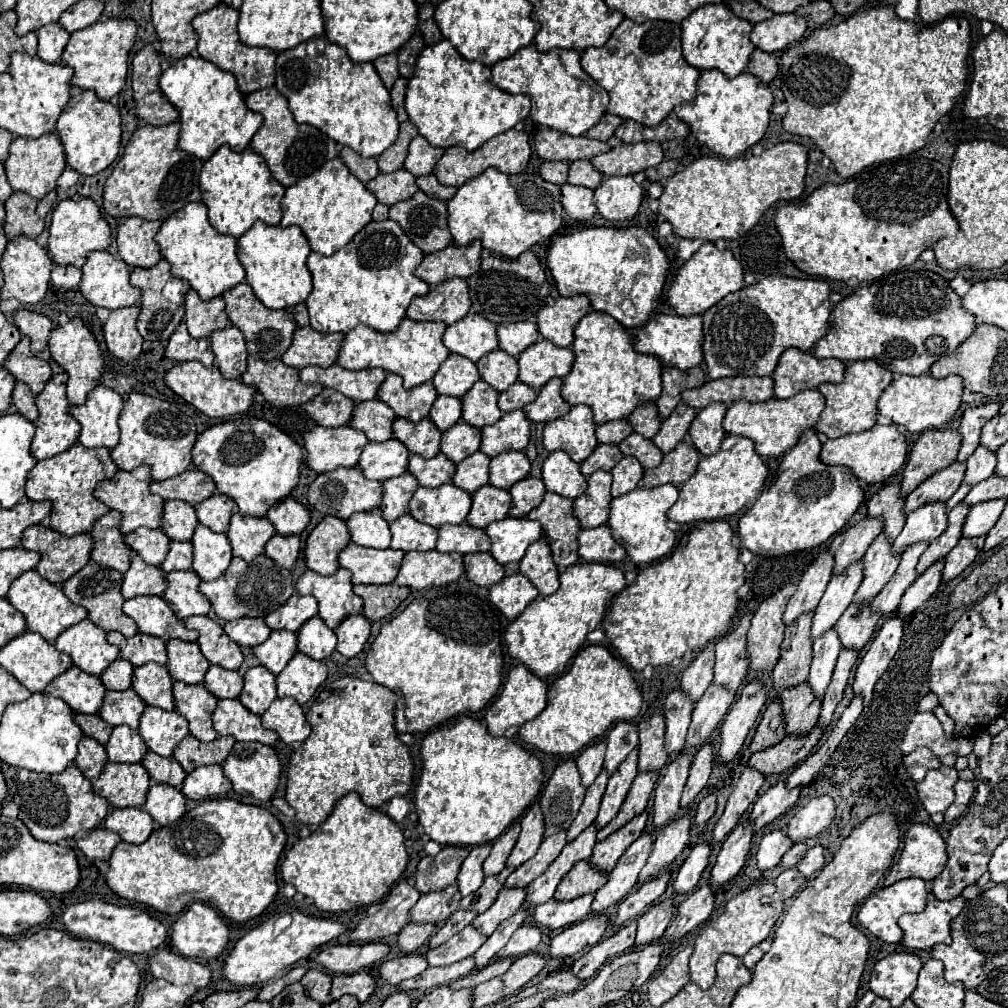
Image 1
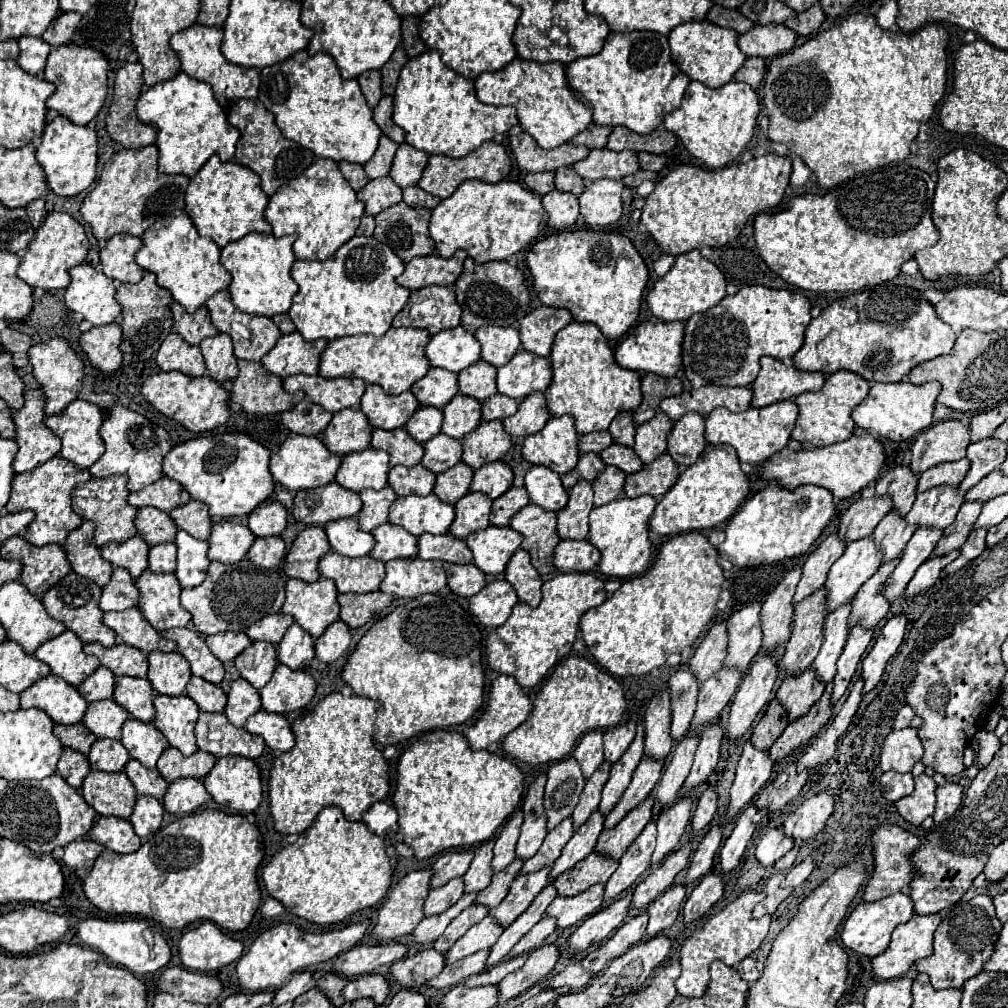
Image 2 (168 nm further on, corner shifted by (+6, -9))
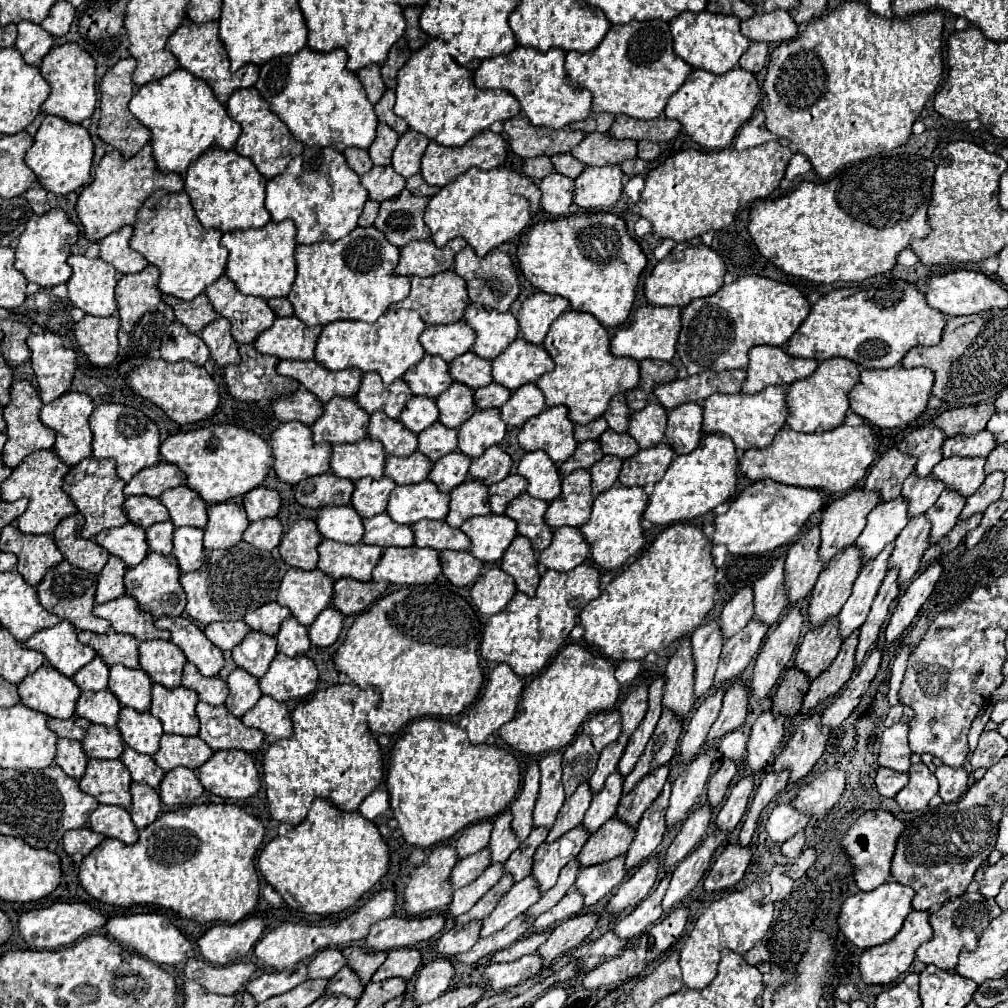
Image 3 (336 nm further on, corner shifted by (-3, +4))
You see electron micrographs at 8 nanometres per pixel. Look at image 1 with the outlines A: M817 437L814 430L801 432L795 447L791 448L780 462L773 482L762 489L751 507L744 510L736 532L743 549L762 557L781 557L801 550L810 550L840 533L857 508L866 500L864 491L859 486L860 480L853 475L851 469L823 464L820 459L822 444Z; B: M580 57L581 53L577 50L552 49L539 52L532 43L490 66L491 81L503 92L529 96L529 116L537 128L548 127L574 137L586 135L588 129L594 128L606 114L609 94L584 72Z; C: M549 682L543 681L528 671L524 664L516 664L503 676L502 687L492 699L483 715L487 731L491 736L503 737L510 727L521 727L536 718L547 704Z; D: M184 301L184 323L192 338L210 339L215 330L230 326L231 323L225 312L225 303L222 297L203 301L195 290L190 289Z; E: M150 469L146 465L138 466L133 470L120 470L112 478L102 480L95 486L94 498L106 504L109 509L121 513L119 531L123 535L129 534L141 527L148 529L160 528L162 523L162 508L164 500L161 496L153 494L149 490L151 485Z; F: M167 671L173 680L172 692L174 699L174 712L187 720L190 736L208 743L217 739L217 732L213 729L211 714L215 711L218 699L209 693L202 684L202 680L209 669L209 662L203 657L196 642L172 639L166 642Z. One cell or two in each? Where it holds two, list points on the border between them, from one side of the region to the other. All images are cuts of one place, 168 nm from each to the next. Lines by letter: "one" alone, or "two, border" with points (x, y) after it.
A: one
B: one
C: one
D: one
E: one
F: two, border (173, 681), (179, 680), (189, 684), (201, 683)

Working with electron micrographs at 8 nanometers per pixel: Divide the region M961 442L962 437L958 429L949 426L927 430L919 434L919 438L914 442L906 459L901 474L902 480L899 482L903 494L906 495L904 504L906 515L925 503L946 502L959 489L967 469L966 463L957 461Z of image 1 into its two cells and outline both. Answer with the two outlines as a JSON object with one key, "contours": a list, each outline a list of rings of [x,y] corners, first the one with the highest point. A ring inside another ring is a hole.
{"contours":[[[[949,426],[920,433],[901,474],[903,494],[910,494],[923,480],[956,462],[961,442],[958,429]]],[[[952,462],[947,468],[942,468],[939,472],[929,476],[927,480],[923,480],[913,492],[906,495],[904,504],[906,515],[922,504],[949,500],[961,486],[966,469],[966,463]]]]}

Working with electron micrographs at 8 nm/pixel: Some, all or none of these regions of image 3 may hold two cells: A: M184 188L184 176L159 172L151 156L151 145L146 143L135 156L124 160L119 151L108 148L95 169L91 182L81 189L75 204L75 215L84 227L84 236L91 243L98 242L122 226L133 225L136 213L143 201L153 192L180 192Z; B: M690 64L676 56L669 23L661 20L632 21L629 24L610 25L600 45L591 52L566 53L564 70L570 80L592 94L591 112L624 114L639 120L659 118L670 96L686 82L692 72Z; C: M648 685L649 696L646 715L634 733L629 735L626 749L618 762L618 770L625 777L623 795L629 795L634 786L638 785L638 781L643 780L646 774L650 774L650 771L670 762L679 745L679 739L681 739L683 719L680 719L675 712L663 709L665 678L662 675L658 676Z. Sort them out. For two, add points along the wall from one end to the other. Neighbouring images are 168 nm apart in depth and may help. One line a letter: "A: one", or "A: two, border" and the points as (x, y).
A: one
B: one
C: two, border (663, 709), (645, 744), (643, 752), (625, 777)

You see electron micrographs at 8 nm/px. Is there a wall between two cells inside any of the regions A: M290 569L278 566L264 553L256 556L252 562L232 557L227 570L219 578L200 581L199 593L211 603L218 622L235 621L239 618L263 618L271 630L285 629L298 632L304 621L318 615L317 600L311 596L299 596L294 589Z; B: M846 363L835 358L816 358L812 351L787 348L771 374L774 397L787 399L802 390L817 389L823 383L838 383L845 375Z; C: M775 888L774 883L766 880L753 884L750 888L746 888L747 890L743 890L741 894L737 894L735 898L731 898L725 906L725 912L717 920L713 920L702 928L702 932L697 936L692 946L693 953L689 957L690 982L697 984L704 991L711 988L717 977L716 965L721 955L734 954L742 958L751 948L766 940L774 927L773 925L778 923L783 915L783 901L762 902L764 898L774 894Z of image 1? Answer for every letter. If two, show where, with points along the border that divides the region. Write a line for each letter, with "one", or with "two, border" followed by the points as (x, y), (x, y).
A: two, border (294, 591), (279, 606), (265, 618)
B: one
C: one

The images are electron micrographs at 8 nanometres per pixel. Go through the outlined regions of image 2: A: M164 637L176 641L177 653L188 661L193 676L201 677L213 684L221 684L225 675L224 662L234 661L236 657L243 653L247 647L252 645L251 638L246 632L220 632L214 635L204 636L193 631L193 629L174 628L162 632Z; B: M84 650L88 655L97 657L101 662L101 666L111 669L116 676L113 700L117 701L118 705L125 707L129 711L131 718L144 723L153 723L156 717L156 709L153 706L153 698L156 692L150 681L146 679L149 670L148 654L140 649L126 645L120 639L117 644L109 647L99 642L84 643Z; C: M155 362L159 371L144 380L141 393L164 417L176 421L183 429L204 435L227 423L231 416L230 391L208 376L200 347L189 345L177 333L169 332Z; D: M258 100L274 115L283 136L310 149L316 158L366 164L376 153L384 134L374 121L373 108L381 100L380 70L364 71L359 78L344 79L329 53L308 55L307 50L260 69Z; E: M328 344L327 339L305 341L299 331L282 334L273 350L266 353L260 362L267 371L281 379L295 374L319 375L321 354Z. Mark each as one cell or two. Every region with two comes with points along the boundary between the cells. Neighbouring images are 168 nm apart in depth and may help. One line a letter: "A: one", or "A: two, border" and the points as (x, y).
A: two, border (205, 636), (206, 646), (223, 662)
B: two, border (116, 677), (119, 675), (132, 675), (145, 678)
C: two, border (159, 371), (180, 370), (193, 376), (200, 376), (206, 373)
D: two, border (358, 78), (360, 91), (372, 108)
E: one

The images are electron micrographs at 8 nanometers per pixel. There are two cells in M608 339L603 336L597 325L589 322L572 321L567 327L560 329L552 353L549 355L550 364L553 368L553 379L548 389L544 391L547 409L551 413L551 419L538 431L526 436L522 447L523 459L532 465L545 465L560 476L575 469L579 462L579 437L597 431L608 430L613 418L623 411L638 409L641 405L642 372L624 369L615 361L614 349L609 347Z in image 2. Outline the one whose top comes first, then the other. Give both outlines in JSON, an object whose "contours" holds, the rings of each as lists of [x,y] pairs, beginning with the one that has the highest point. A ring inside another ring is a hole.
{"contours":[[[[574,320],[558,331],[548,357],[553,368],[553,379],[544,391],[547,409],[553,417],[573,417],[579,436],[608,430],[619,413],[634,412],[641,405],[643,373],[621,367],[615,361],[614,349],[609,346],[608,339],[597,325]]],[[[551,416],[538,433],[526,436],[523,459],[532,465],[545,465],[565,476],[579,462],[579,437],[573,417]]]]}

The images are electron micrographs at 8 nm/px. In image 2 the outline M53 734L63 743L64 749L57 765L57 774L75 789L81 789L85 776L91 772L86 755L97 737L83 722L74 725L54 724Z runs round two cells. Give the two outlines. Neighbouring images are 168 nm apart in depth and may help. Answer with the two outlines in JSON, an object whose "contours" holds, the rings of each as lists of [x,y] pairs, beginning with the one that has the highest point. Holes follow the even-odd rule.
{"contours":[[[[83,722],[74,725],[54,724],[53,734],[61,740],[63,746],[71,747],[83,755],[89,754],[93,743],[98,739]]],[[[64,746],[61,758],[57,765],[57,774],[65,778],[65,781],[75,789],[81,789],[85,776],[91,772],[91,764],[86,755]]]]}

